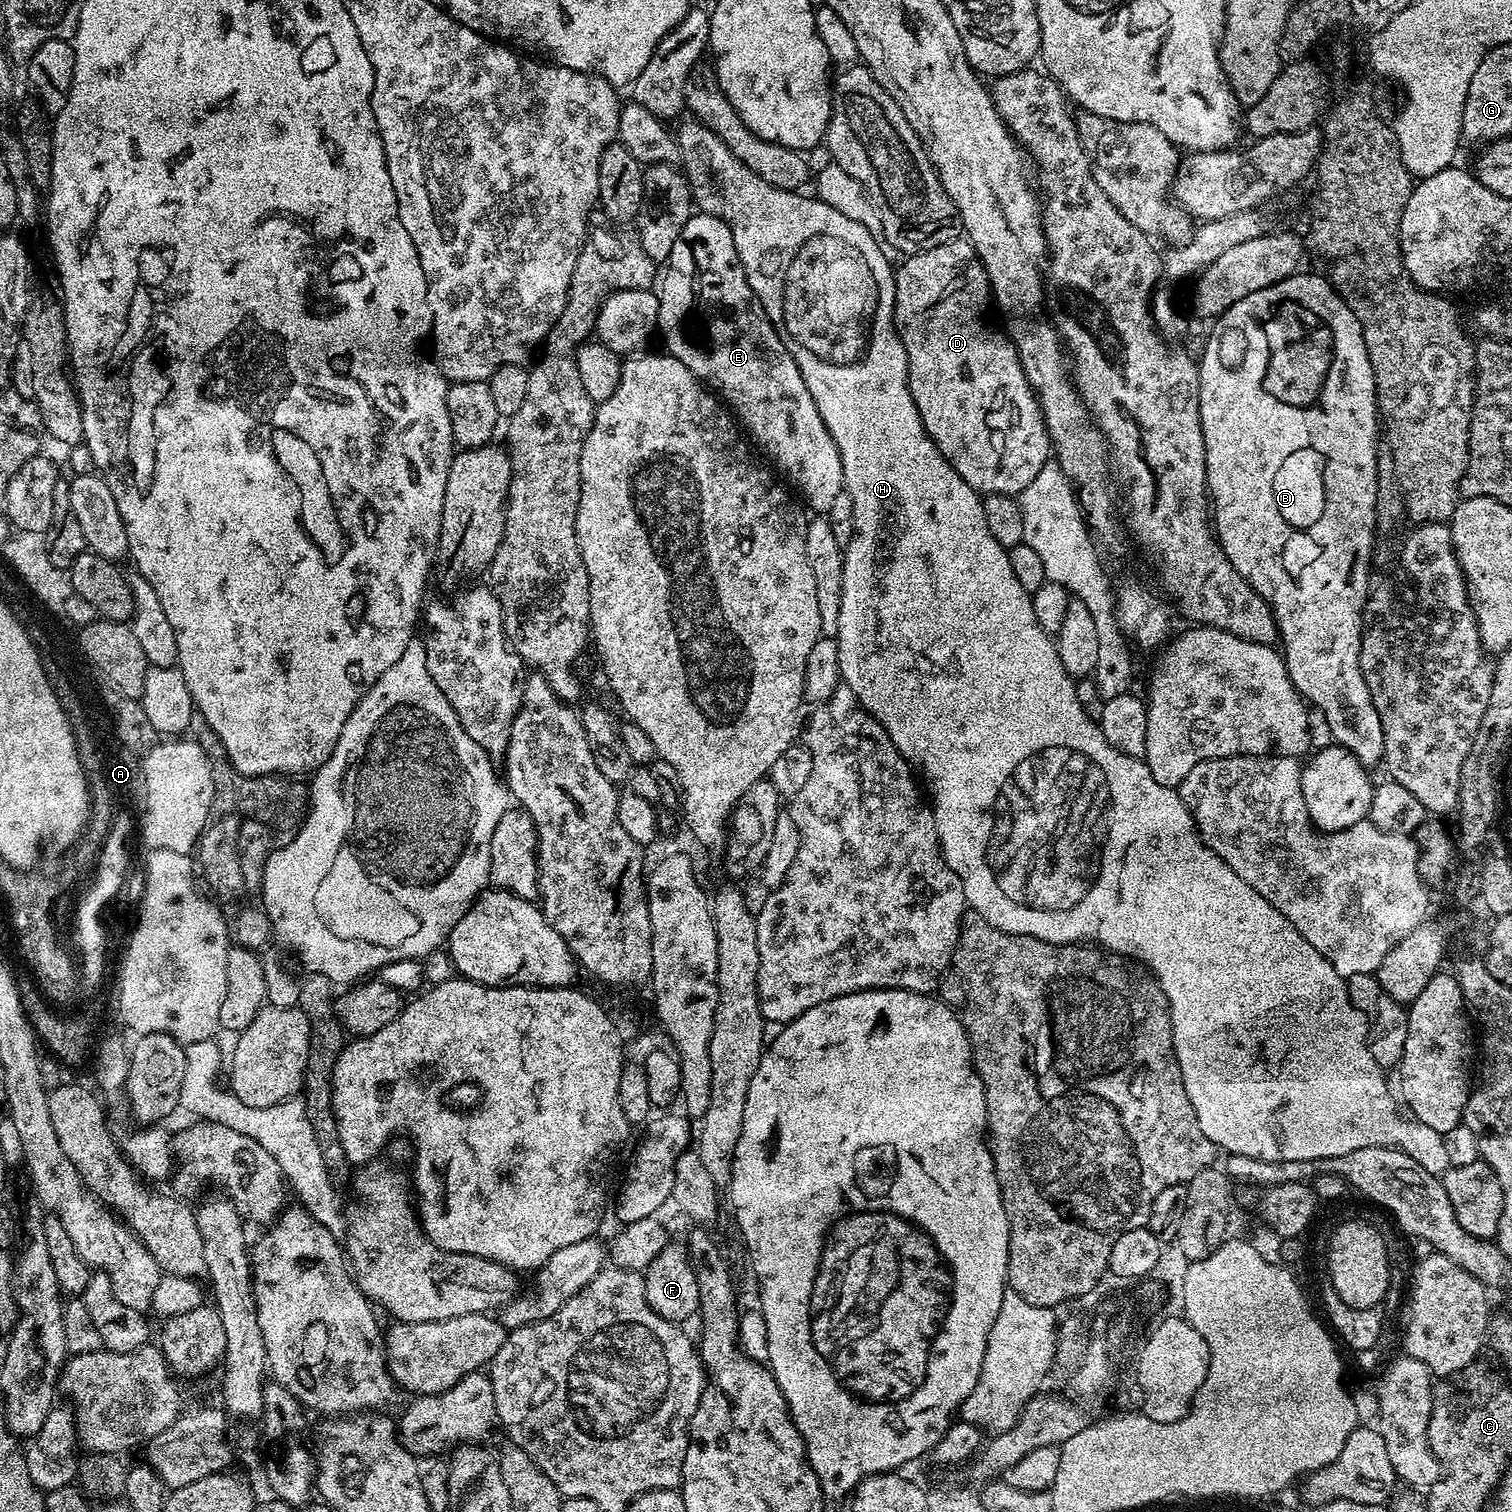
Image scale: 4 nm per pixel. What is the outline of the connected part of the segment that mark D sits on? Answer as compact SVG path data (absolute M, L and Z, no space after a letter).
M964 238L951 240L942 246L934 246L930 250L913 252L905 260L908 261L901 268L895 269L896 323L900 333L900 341L904 343L906 358L908 359L908 389L918 406L928 437L936 443L940 453L951 462L952 469L976 492L1015 497L1022 490L1026 490L1026 486L1030 486L1030 482L1034 482L1038 470L1042 470L1044 463L1050 459L1052 442L1048 439L1048 428L1044 424L1044 414L1040 409L1040 401L1024 373L1020 355L1016 353L1016 345L1001 329L1000 333L998 329L991 328L987 318L984 317L988 312L988 304L990 308L990 289L984 263L980 261L980 256L971 243Z

